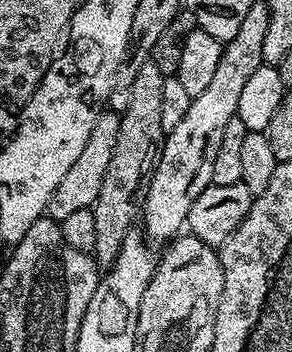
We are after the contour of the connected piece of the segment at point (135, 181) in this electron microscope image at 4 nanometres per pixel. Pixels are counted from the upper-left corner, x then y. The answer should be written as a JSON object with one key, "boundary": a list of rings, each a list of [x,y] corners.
{"boundary":[[[152,60],[138,68],[132,75],[131,100],[121,116],[119,140],[115,140],[115,156],[111,156],[111,165],[103,176],[103,185],[99,188],[97,203],[91,207],[95,216],[95,248],[92,253],[102,267],[108,268],[117,261],[121,245],[126,234],[130,233],[133,221],[138,221],[145,205],[147,188],[153,179],[155,168],[161,159],[165,147],[163,119],[160,106],[163,101],[163,84],[166,75]]]}

